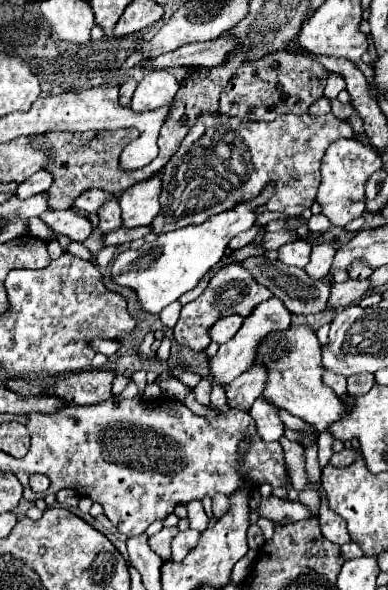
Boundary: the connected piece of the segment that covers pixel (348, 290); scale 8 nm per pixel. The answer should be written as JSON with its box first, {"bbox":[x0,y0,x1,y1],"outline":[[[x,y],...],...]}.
{"bbox":[327,280,369,308],"outline":[[[347,280],[343,284],[333,284],[331,288],[331,296],[327,300],[327,308],[345,308],[349,306],[351,302],[357,302],[359,298],[365,296],[369,288],[369,282],[367,280]]]}

